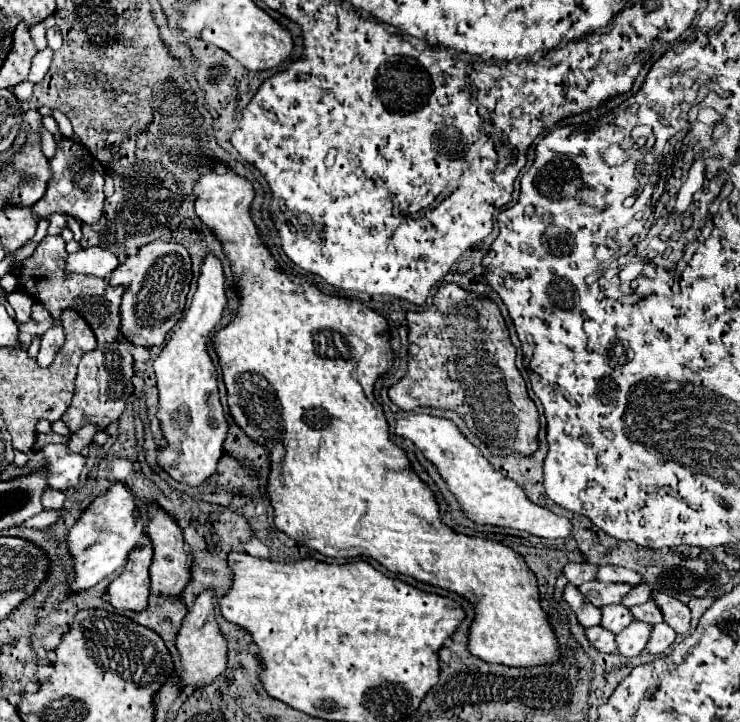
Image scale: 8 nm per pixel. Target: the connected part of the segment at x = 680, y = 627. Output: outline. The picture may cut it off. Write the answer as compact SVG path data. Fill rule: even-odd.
M653 594L653 600L659 604L659 608L663 608L663 616L665 622L677 632L677 634L685 634L691 626L691 610L681 604L679 600L667 596L667 594Z

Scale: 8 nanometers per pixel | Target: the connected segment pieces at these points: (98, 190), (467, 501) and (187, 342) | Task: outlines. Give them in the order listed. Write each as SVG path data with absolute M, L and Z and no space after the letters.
M63 138L57 144L57 154L51 160L51 170L53 170L53 180L47 186L45 196L33 204L33 212L37 218L49 218L51 214L69 214L75 216L81 222L93 224L99 220L101 210L103 210L103 184L105 184L105 172L103 166L77 142L71 142Z
M409 414L397 420L395 434L411 440L425 454L425 458L437 466L439 474L449 484L449 490L457 496L461 508L471 520L479 524L517 528L543 538L567 538L571 534L571 522L567 518L553 514L545 506L533 504L517 482L497 470L481 454L481 450L461 434L453 420L431 414Z
M209 252L203 260L201 276L197 280L197 292L191 300L189 310L175 324L169 342L153 362L159 388L157 416L161 420L163 436L167 440L167 446L161 448L157 462L165 468L167 474L189 486L201 484L215 472L217 460L223 456L223 440L229 428L219 400L217 368L207 354L207 340L215 326L221 324L225 306L227 294L223 262L213 252Z

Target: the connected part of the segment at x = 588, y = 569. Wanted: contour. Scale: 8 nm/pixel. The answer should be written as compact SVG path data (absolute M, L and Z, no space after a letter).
M581 562L581 564L567 564L563 574L567 576L567 580L575 586L581 586L583 582L595 580L597 576L597 566L589 564L589 562Z

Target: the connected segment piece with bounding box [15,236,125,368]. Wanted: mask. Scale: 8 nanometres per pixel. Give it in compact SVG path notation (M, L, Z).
M47 236L35 248L33 256L21 260L15 268L17 290L25 290L33 300L41 302L53 318L53 326L43 334L39 356L37 356L37 364L41 368L47 368L55 360L57 352L63 346L65 334L63 334L63 324L61 324L61 312L67 308L75 310L81 318L85 318L85 322L95 332L99 344L111 344L111 342L125 340L125 336L121 334L121 316L119 316L121 296L123 296L125 288L123 286L111 286L105 278L91 276L91 274L77 274L77 272L67 274L65 272L65 260L67 260L65 240L61 236Z

